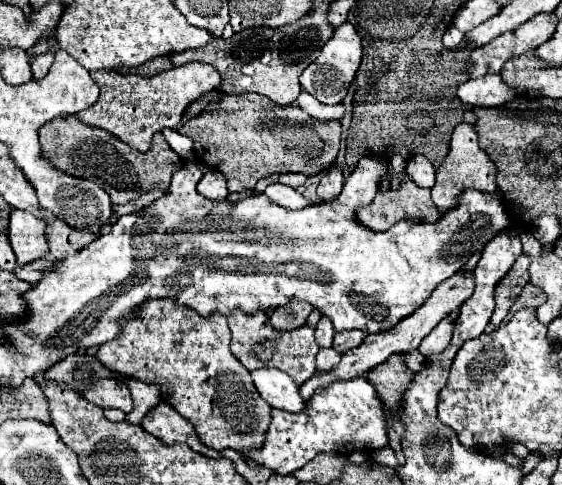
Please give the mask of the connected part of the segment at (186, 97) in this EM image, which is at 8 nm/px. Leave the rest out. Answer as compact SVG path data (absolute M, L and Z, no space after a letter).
M186 63L152 77L122 75L118 71L94 71L90 75L100 87L100 97L92 107L76 113L76 117L90 127L94 125L116 135L126 145L144 153L150 149L154 133L174 129L192 101L218 89L222 83L218 71L214 71L208 63Z

